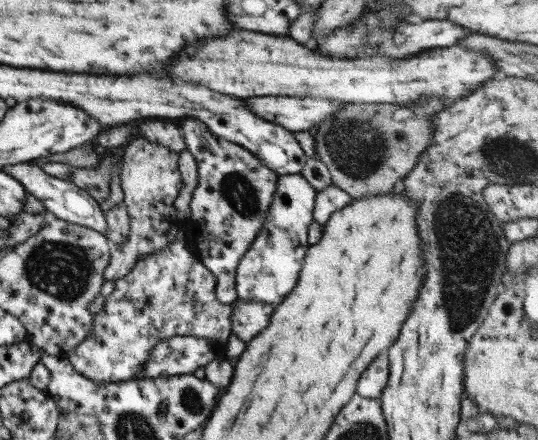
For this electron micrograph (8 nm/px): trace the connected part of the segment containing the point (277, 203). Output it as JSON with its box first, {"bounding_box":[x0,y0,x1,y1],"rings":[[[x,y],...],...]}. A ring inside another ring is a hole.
{"bounding_box":[234,174,315,305],"rings":[[[300,174],[278,177],[262,228],[241,256],[234,275],[234,288],[239,300],[277,305],[293,289],[308,248],[306,233],[313,221],[315,190]]]}

